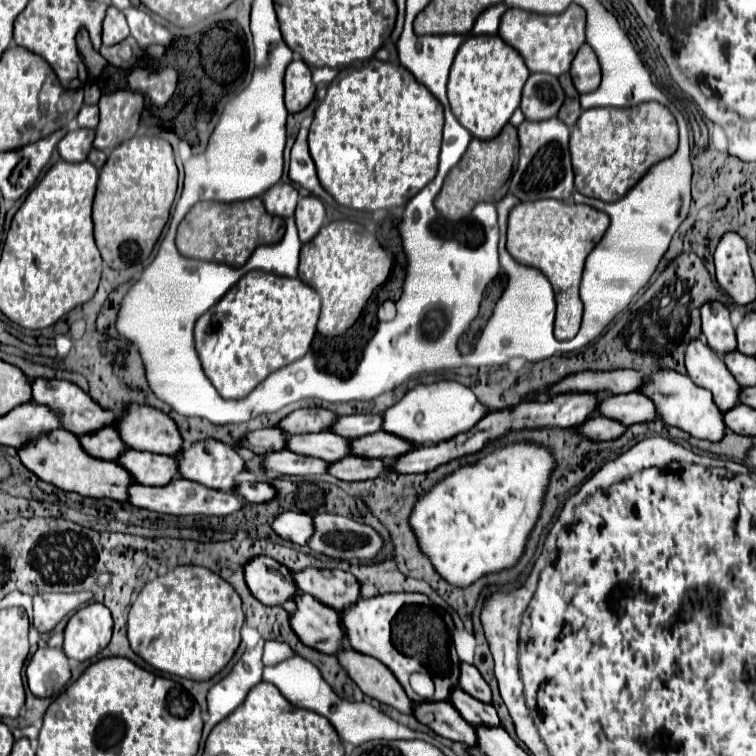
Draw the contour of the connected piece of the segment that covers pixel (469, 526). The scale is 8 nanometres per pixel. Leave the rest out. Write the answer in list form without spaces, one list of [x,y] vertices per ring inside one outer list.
[[[512,444],[494,450],[478,464],[456,470],[438,482],[428,494],[424,494],[420,502],[416,502],[410,522],[420,538],[422,550],[432,558],[438,574],[442,574],[454,586],[468,586],[488,572],[514,566],[524,550],[532,526],[536,524],[552,468],[552,456],[544,448],[536,444]]]

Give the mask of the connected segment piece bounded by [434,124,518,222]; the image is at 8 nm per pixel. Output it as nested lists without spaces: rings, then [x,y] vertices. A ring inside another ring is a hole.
[[[506,124],[502,132],[492,140],[472,138],[464,158],[458,162],[458,166],[454,166],[448,172],[442,190],[434,200],[436,210],[446,220],[458,222],[460,218],[466,218],[472,212],[472,206],[476,206],[476,202],[482,202],[482,200],[494,202],[494,204],[500,202],[508,194],[508,186],[510,186],[510,178],[516,162],[518,162],[518,134],[512,124]]]

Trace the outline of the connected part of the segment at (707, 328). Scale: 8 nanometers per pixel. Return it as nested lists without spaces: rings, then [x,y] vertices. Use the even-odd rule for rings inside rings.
[[[714,300],[714,302],[706,302],[702,308],[702,334],[706,336],[708,346],[712,346],[712,350],[716,350],[718,354],[726,354],[732,352],[736,348],[736,334],[730,322],[730,312],[728,308]]]

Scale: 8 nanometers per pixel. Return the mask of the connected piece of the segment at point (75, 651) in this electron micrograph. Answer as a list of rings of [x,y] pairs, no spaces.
[[[92,602],[80,608],[66,624],[64,654],[84,662],[104,650],[112,636],[112,616],[104,604]]]

